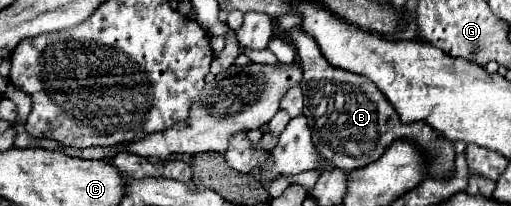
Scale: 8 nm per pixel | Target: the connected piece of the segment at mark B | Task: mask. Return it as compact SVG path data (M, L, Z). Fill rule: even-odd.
M291 28L285 32L285 38L289 38L297 48L297 56L303 66L303 82L301 82L305 96L303 114L309 120L313 142L323 158L333 160L337 168L351 172L381 158L391 142L401 138L411 138L431 156L431 160L433 156L445 156L445 174L453 172L453 158L455 158L453 142L439 136L423 122L403 124L395 108L387 104L387 98L383 96L383 92L379 92L379 88L375 88L375 84L371 84L371 80L331 66L323 58L317 42L309 34L301 32L299 28Z

